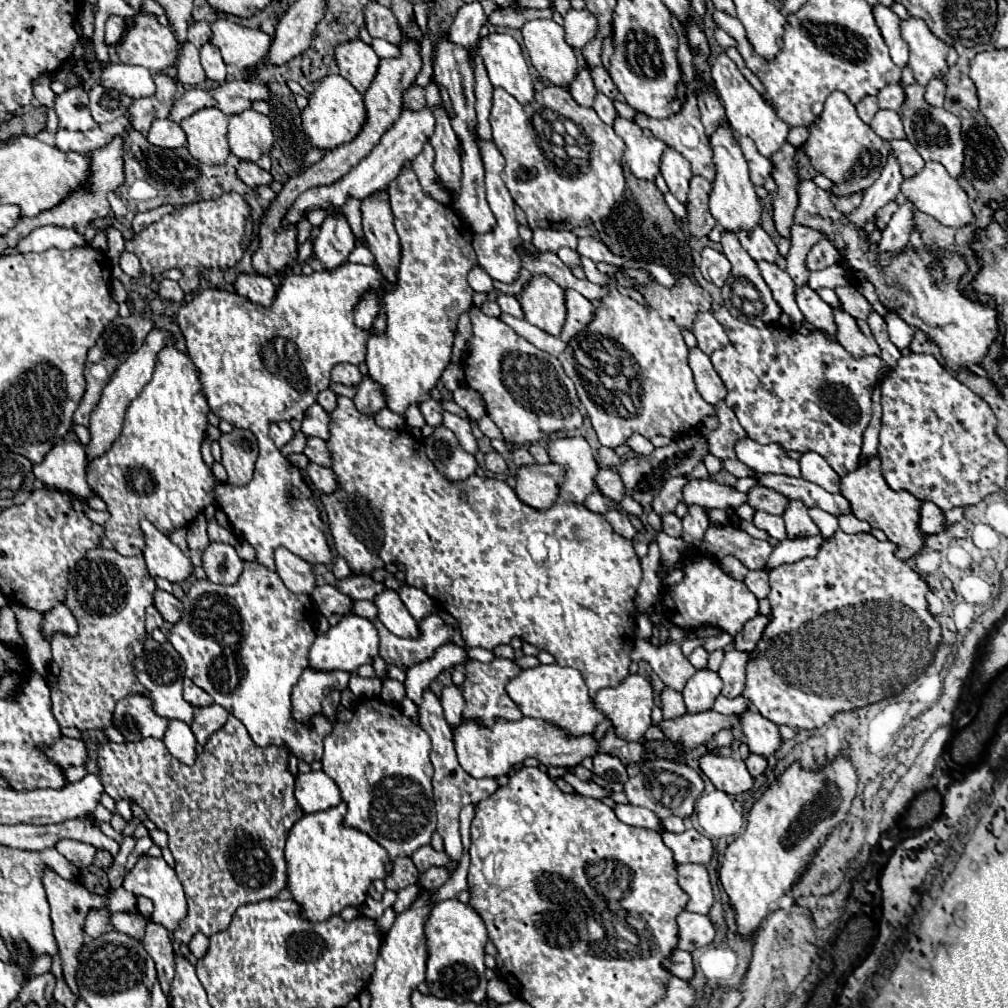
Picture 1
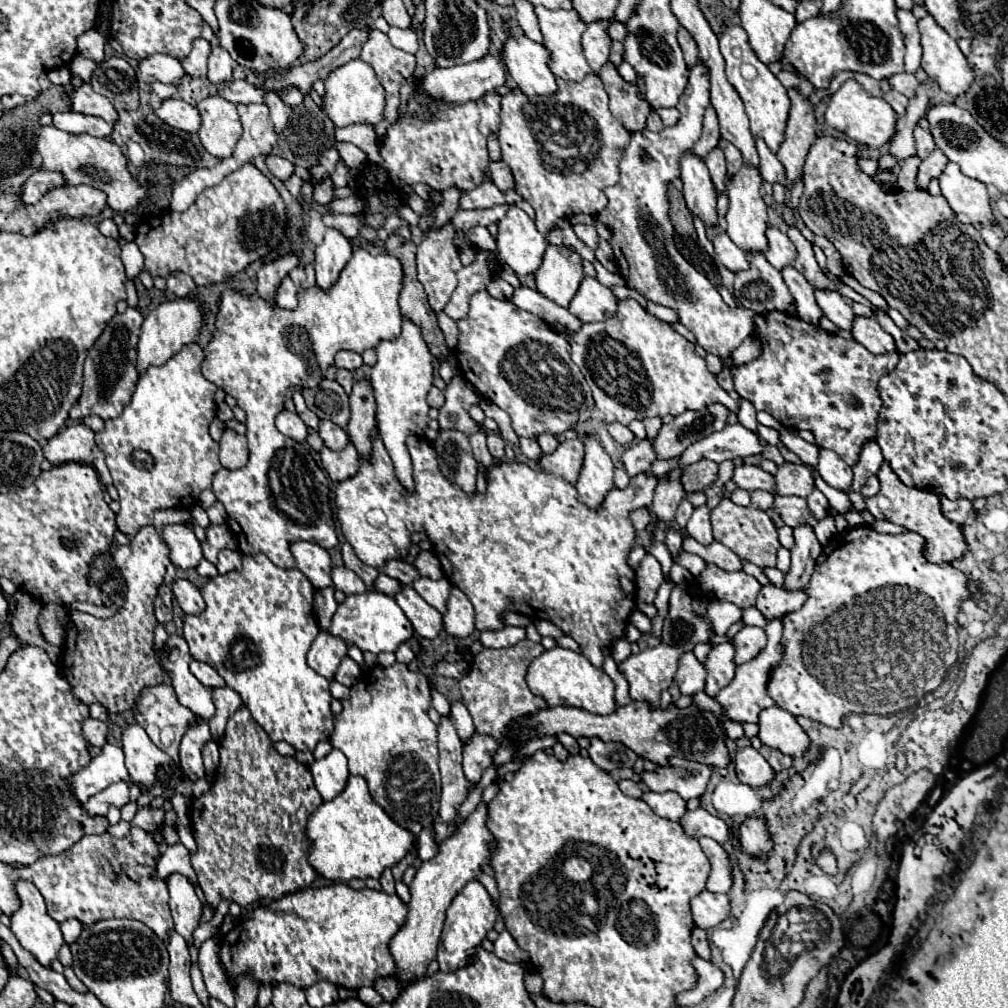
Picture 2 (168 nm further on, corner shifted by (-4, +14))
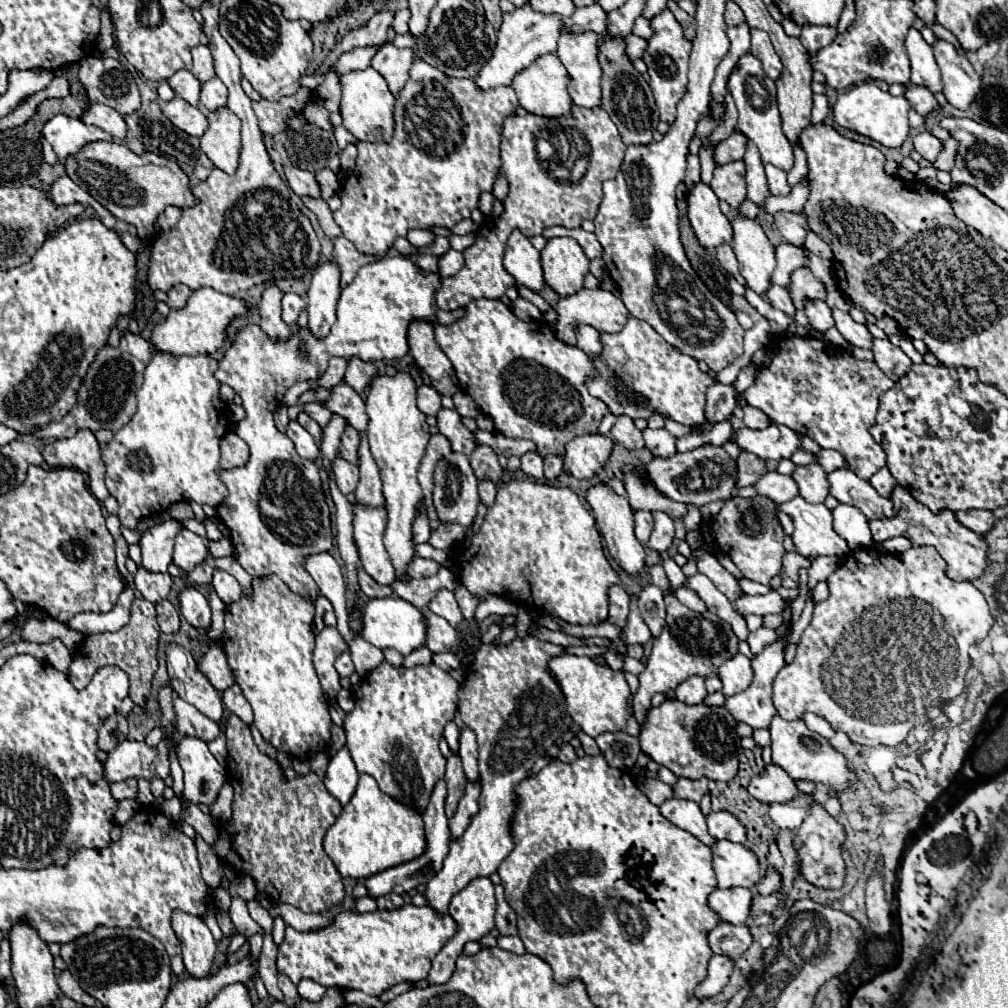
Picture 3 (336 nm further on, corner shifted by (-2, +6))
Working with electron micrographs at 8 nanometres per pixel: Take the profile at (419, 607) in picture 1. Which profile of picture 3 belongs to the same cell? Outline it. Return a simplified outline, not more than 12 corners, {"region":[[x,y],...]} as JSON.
{"region":[[449,589],[429,601],[429,609],[457,627],[463,615]]}

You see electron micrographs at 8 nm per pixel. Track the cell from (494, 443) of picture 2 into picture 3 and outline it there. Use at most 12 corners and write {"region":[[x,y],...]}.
{"region":[[487,445],[471,453],[471,467],[479,479],[499,483],[503,469],[497,453]]}

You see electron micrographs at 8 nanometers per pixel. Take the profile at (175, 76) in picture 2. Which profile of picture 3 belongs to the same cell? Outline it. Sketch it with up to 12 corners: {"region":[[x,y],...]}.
{"region":[[179,69],[167,79],[177,97],[199,105],[201,83]]}

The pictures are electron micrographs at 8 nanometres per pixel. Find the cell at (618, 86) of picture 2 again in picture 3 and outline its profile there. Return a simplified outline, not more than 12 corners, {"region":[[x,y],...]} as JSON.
{"region":[[605,37],[601,107],[625,145],[647,145],[659,123],[651,87]]}

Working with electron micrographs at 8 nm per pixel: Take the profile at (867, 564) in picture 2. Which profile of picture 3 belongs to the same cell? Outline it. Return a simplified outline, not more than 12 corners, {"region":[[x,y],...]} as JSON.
{"region":[[933,547],[851,551],[787,721],[899,745],[963,693],[993,625]]}

